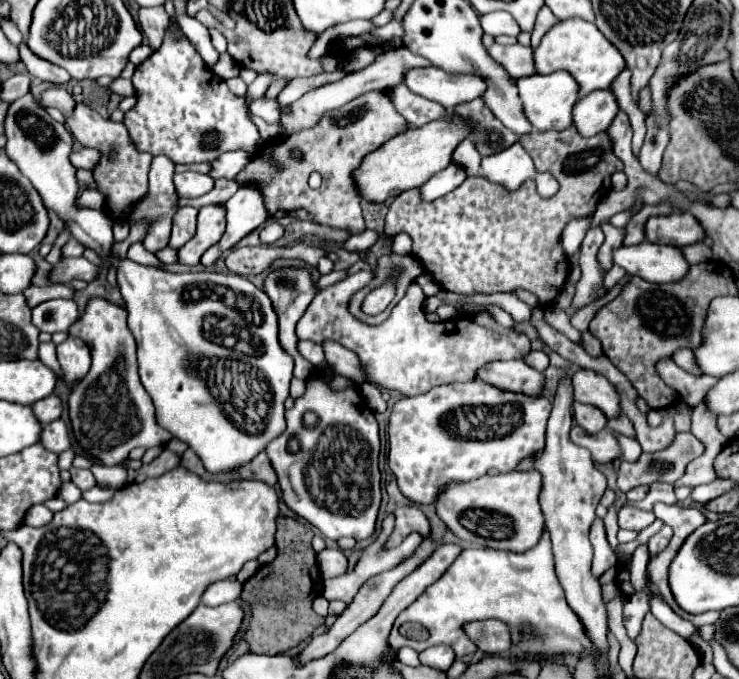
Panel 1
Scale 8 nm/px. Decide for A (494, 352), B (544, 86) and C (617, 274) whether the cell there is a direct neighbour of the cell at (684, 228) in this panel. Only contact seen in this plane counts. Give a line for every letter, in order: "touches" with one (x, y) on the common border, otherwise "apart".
A: apart
B: apart
C: apart

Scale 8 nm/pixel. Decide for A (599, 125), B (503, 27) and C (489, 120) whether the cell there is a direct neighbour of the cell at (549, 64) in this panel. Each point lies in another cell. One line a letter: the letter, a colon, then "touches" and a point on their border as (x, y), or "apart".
A: touches (594, 90)
B: apart
C: apart

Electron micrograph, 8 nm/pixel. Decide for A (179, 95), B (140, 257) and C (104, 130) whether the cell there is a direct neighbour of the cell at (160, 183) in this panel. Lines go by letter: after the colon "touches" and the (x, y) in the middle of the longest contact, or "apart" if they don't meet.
A: touches (165, 156)
B: touches (146, 248)
C: touches (147, 189)

